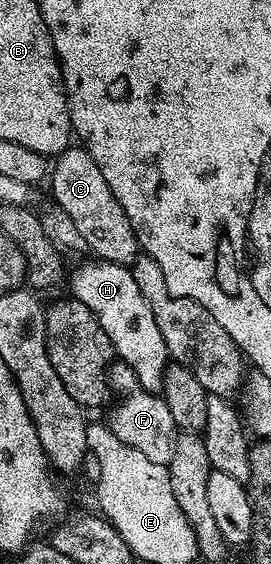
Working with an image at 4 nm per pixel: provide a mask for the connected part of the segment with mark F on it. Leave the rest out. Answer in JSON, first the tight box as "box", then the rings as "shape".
{"box":[109,362,181,466],"shape":[[[124,362],[112,363],[109,369],[109,379],[112,389],[119,392],[123,397],[119,400],[119,405],[111,412],[109,427],[121,442],[141,450],[149,462],[157,462],[164,466],[170,465],[173,458],[173,452],[177,450],[177,438],[181,431],[178,424],[173,422],[173,414],[169,410],[166,400],[162,395],[154,392],[148,392],[142,384],[139,383],[135,372],[130,365]]]}

